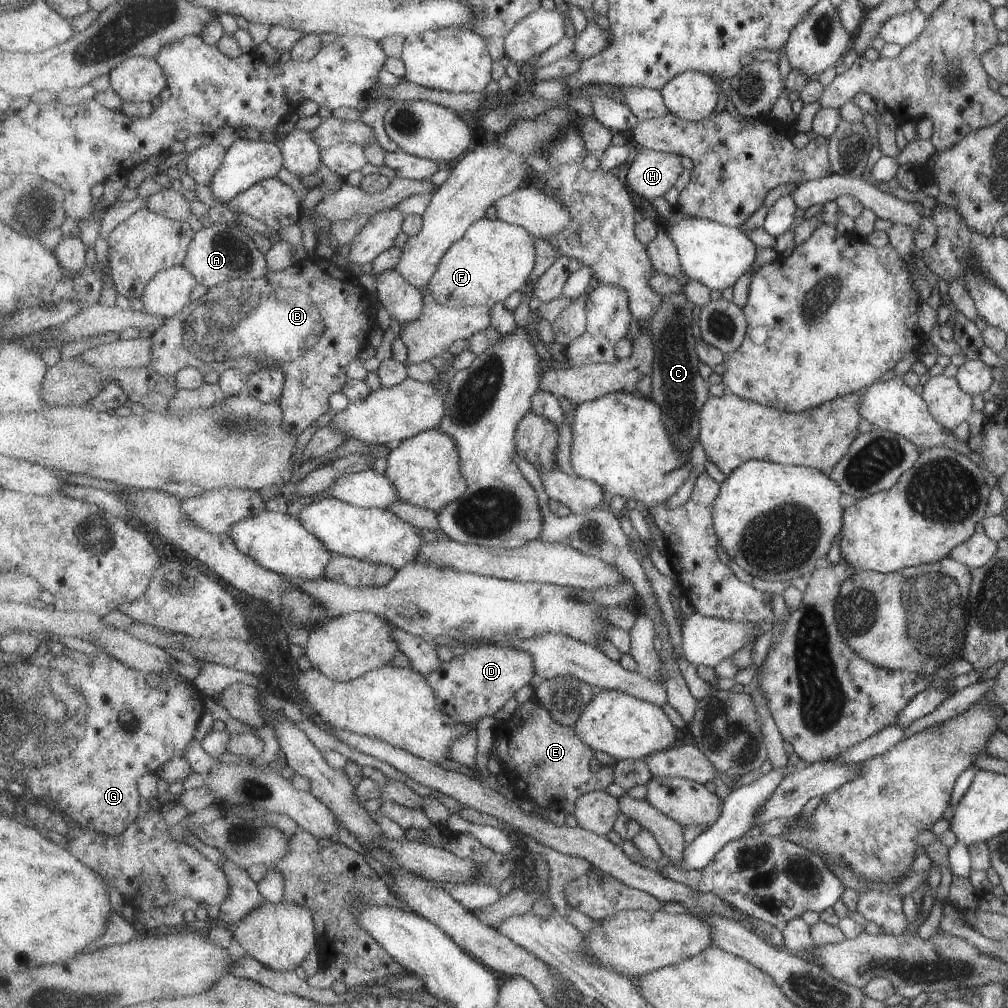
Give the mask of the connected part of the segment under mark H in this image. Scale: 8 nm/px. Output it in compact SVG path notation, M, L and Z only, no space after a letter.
M638 148L638 154L627 174L627 184L629 188L648 201L654 201L661 198L678 183L680 176L683 174L683 164L681 156L667 153L665 150L651 150Z

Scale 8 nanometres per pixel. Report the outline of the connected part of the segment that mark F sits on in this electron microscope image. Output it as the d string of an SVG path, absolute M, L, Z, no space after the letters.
M483 217L474 222L449 250L439 263L437 272L431 277L429 288L433 296L444 305L467 308L474 306L494 307L509 298L513 292L521 290L525 282L529 280L533 268L535 268L535 245L534 236L519 225L512 225L499 218Z

